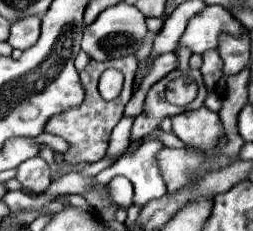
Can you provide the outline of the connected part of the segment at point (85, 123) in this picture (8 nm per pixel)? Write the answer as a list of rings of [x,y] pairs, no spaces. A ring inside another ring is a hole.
[[[135,54],[131,56],[123,56],[119,60],[107,60],[107,62],[97,62],[97,60],[91,60],[83,72],[81,72],[81,82],[85,86],[85,100],[79,108],[73,108],[73,110],[67,110],[63,114],[57,114],[53,116],[47,124],[45,124],[45,132],[49,134],[55,134],[55,136],[61,136],[67,144],[69,144],[69,152],[63,154],[63,162],[67,166],[77,166],[77,164],[93,164],[95,160],[101,160],[107,152],[107,144],[109,144],[109,136],[111,136],[111,130],[113,126],[123,118],[123,110],[127,106],[127,102],[131,100],[133,96],[133,76],[135,76],[135,70],[137,70],[137,58]],[[107,68],[117,68],[125,74],[125,84],[123,84],[123,92],[115,98],[115,100],[103,100],[99,90],[97,90],[97,82],[99,82],[99,76],[101,72],[105,72]]]

